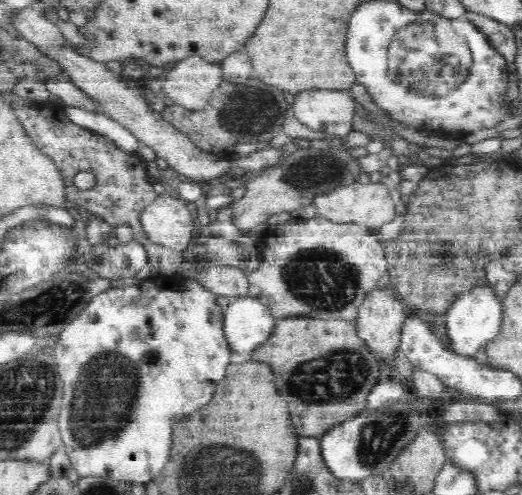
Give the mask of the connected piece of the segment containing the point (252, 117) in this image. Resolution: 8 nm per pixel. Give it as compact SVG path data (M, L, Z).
M251 77L241 84L230 84L223 80L200 113L187 113L182 106L174 103L172 106L165 106L160 115L176 130L186 134L200 150L221 156L228 146L236 144L267 146L282 130L288 101L282 98L282 92L278 88L260 82L257 77Z

